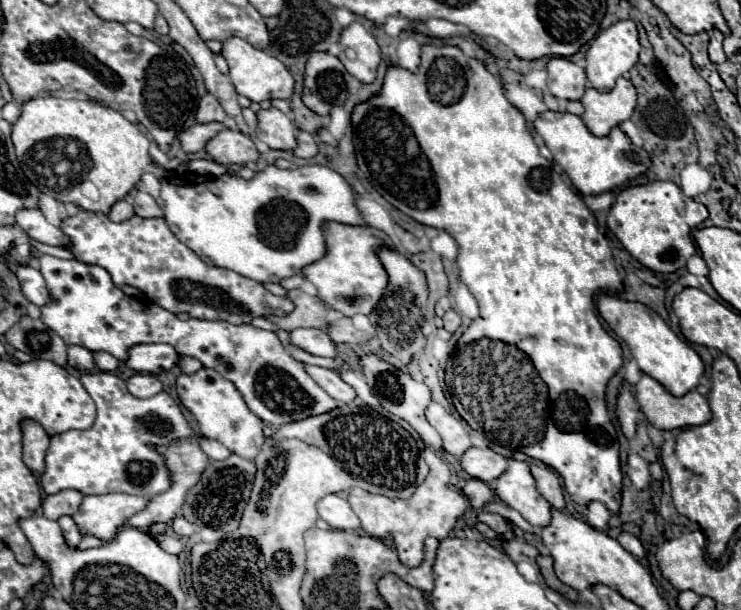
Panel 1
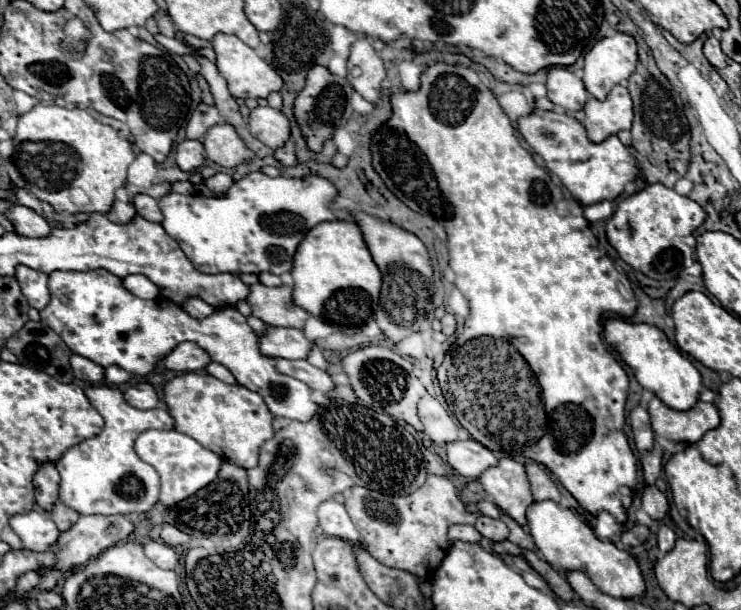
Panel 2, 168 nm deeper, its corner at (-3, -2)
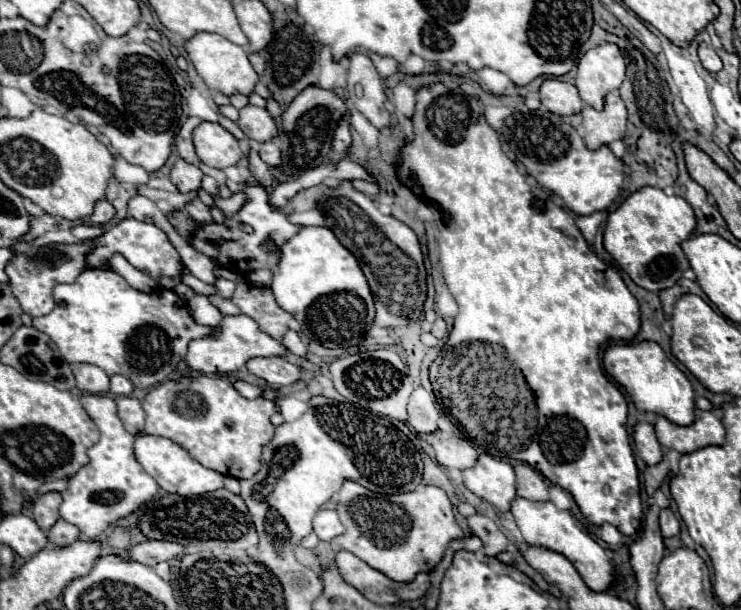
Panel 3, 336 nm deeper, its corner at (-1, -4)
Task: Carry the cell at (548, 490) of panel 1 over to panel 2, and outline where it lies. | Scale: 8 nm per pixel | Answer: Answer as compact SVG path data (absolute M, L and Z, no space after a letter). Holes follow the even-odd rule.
M527 463L525 469L527 469L527 477L531 483L531 493L533 493L535 501L545 501L545 499L551 499L555 503L561 501L561 493L557 489L557 485L553 483L549 473L541 465Z

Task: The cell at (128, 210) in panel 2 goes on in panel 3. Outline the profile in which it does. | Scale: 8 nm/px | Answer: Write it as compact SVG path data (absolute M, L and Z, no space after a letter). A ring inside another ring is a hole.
M101 199L101 201L95 203L95 209L93 209L93 213L87 217L87 221L89 221L91 225L107 225L107 223L113 219L113 215L115 215L113 205L111 205L107 199Z

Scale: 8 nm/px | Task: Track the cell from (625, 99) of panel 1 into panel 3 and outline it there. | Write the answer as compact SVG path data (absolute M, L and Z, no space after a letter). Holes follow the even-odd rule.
M609 93L605 97L605 109L595 111L593 107L583 107L581 111L583 127L585 127L585 145L589 149L599 149L601 145L609 145L625 135L627 111L619 93Z

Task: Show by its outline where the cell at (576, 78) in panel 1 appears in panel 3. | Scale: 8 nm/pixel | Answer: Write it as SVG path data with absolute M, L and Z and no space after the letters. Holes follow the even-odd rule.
M545 79L541 89L541 103L555 115L573 115L583 109L583 101L573 83L561 79Z

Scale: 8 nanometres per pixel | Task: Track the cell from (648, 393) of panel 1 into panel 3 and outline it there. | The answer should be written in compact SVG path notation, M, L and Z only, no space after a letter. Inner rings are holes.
M701 409L695 411L695 423L687 427L675 425L659 415L655 431L663 447L675 449L681 455L693 453L707 445L723 445L725 441L725 427L721 419L713 411L701 411Z

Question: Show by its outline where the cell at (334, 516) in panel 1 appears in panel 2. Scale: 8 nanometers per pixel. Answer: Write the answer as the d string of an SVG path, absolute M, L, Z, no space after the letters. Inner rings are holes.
M335 499L323 501L317 509L317 517L319 517L319 525L325 531L325 535L339 537L339 539L345 539L351 543L359 543L361 533L353 525L343 503L339 503Z

